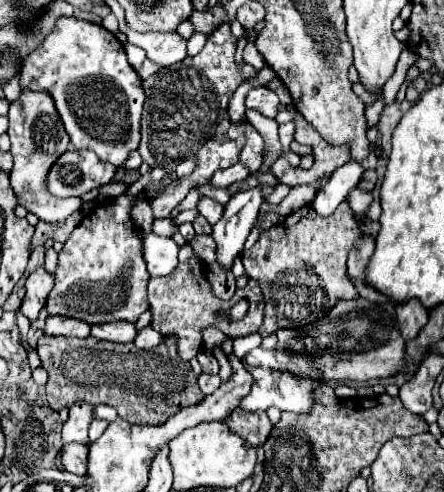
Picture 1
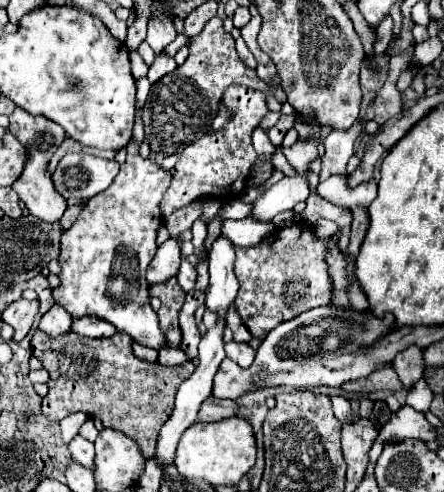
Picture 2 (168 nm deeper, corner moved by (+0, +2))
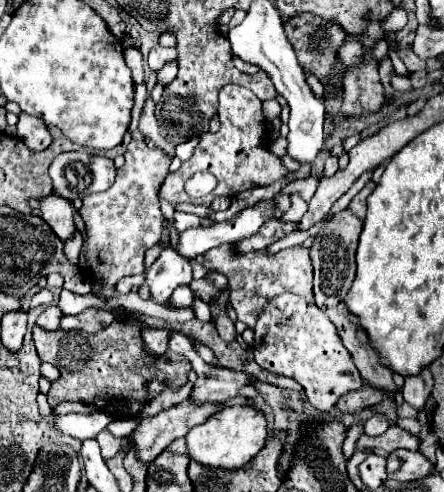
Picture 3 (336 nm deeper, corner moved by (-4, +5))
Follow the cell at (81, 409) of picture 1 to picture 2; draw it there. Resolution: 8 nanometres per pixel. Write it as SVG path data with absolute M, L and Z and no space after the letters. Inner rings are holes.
M77 435L69 443L69 451L71 451L71 457L77 459L81 465L93 469L93 455L95 455L95 451L93 451L93 443L91 441L87 441L81 435Z

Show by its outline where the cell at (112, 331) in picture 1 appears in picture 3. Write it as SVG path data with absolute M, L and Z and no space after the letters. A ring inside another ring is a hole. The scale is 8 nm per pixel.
M87 308L85 312L77 316L63 316L61 328L63 330L85 330L85 332L99 332L105 324L101 324L101 312L99 318L95 314L95 308Z

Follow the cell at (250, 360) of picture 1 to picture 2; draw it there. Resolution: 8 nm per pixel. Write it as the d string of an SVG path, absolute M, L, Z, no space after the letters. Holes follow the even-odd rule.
M231 341L225 345L225 351L227 351L227 357L233 359L235 363L239 363L241 367L251 367L255 361L255 351L247 343Z

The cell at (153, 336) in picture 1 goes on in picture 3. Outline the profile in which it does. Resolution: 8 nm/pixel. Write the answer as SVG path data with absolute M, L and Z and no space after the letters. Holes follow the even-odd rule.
M169 326L141 330L142 342L149 344L149 348L155 352L167 352L167 344L169 344L171 334L173 334L173 328L169 328Z

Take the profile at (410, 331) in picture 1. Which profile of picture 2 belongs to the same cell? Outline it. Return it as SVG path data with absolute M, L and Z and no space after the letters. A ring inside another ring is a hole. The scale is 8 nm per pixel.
M417 345L403 349L393 359L393 367L395 367L399 379L403 381L403 385L409 389L423 375L423 349Z

